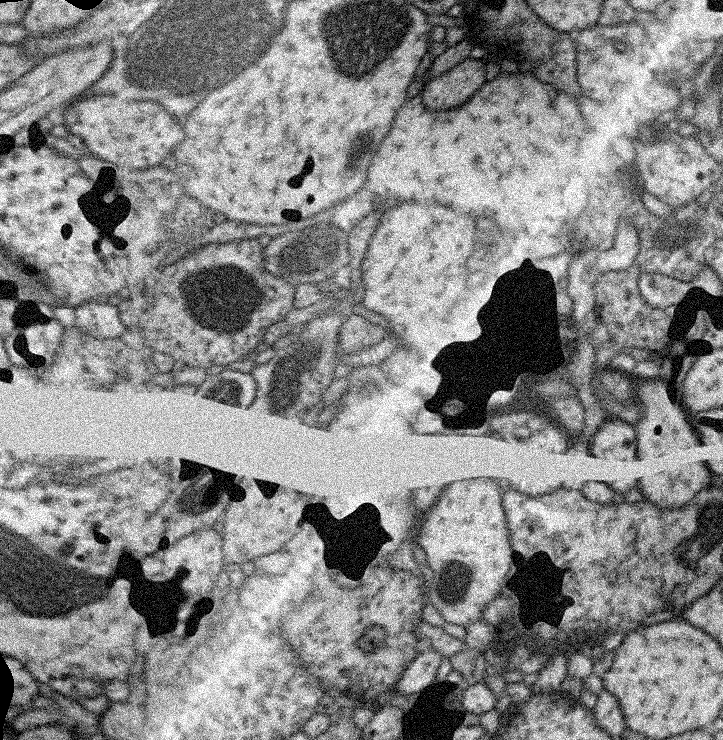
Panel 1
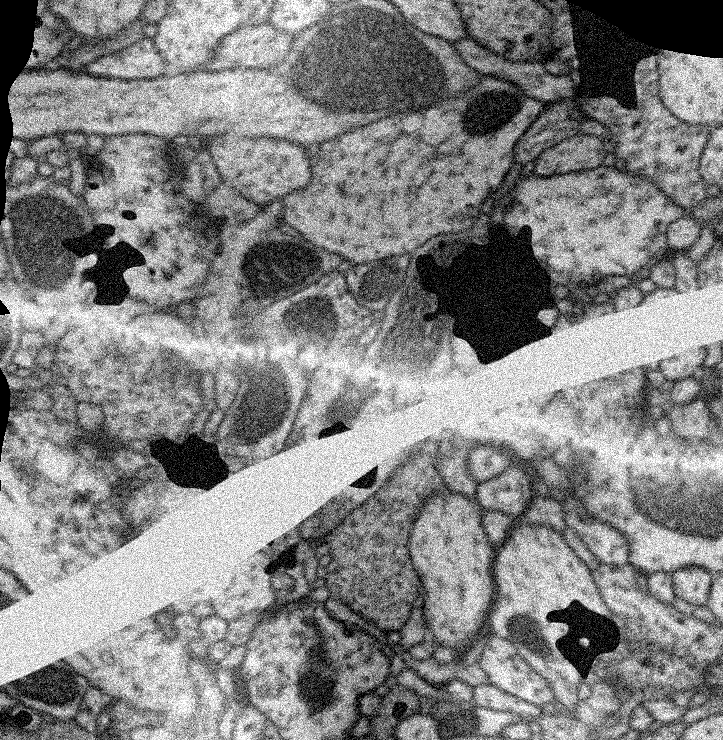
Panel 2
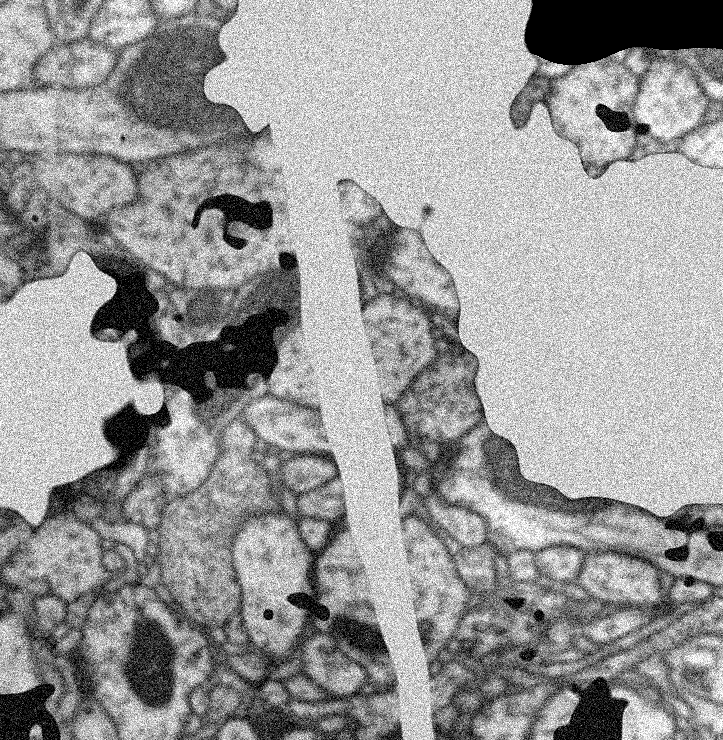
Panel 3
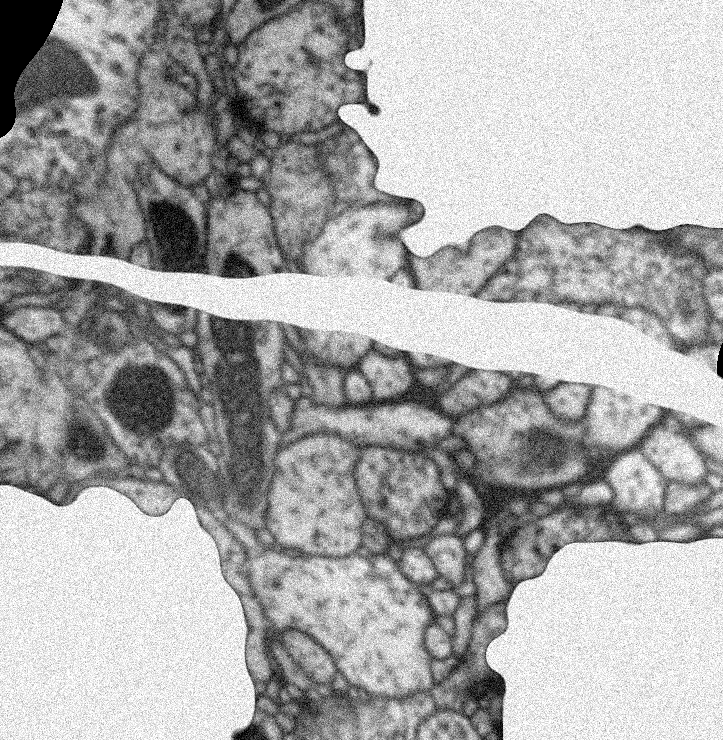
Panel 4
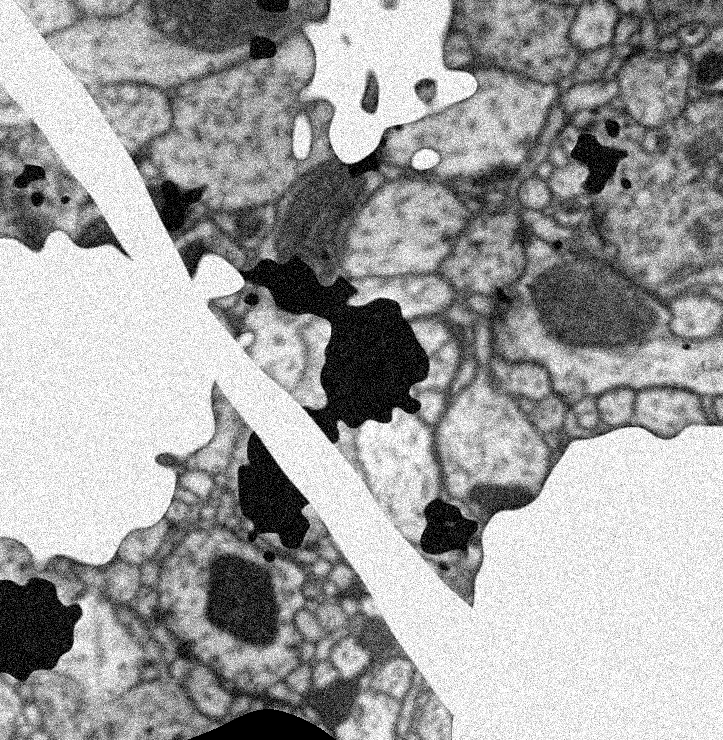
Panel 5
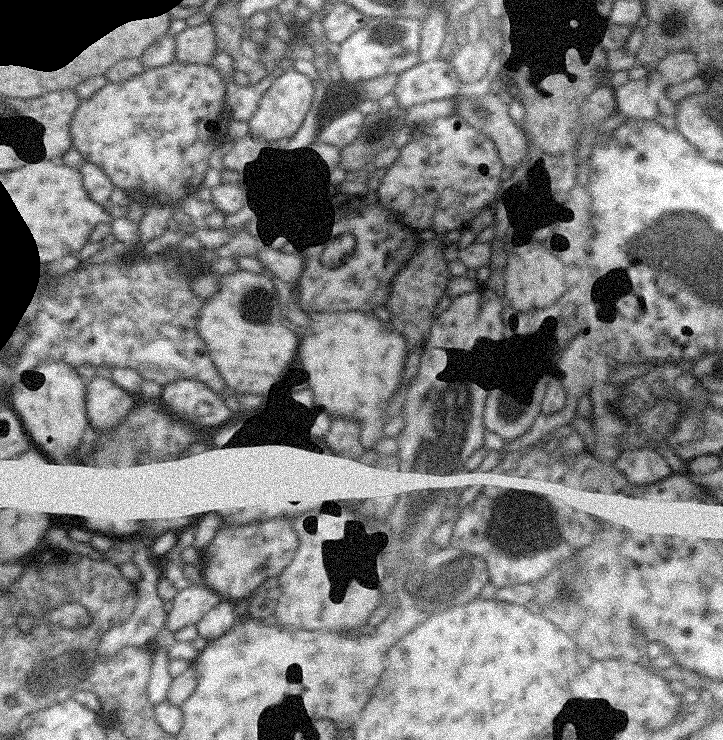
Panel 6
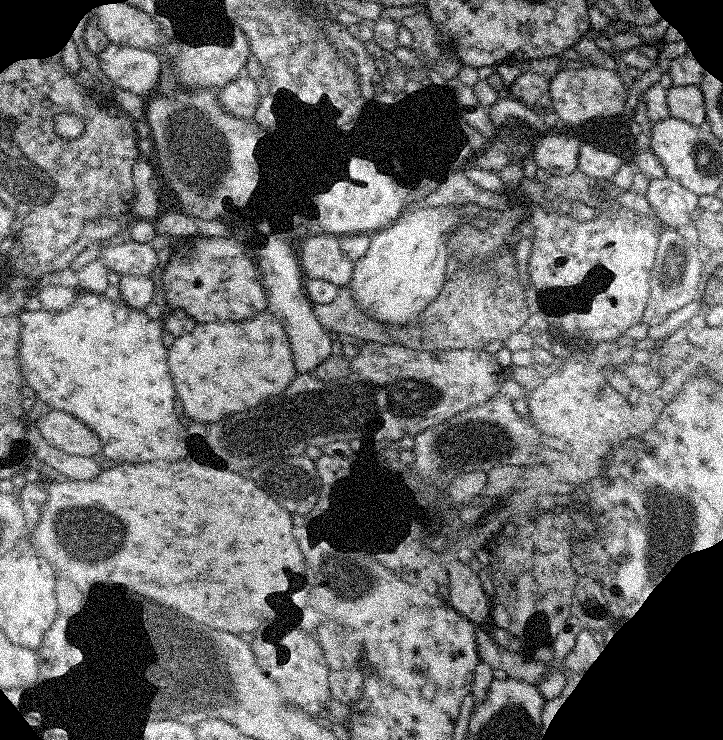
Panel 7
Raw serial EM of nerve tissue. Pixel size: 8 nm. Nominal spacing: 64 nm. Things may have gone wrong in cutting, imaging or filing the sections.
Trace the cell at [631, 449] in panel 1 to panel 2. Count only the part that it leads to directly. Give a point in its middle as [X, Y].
[692, 585]

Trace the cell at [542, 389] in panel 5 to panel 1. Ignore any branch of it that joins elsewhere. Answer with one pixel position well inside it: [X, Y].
[546, 447]

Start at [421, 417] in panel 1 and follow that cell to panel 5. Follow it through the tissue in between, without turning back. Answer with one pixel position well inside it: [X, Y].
[437, 372]

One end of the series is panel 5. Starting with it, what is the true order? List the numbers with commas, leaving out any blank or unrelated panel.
5, 3, 2, 7, 4, 6, 1

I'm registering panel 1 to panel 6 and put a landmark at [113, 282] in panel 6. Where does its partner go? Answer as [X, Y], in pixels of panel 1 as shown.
[601, 599]

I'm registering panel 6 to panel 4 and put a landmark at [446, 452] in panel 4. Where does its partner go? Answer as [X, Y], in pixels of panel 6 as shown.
[210, 516]

